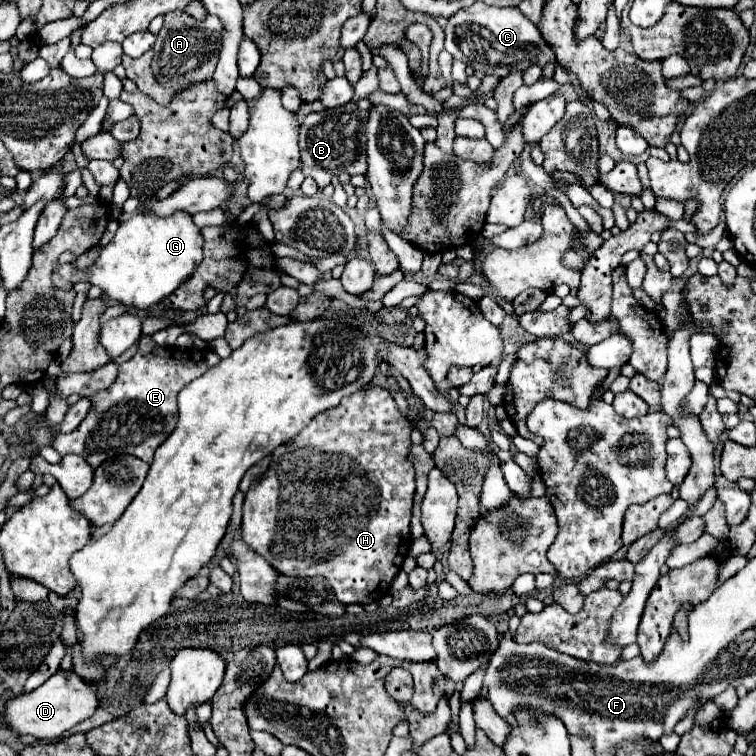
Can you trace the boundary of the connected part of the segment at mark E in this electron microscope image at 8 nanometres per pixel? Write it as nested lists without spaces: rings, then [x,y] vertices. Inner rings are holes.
[[[141,337],[137,353],[127,363],[119,365],[113,385],[93,395],[93,407],[85,421],[75,431],[57,435],[53,447],[59,455],[81,455],[93,469],[97,469],[105,459],[117,455],[133,455],[151,463],[155,449],[177,425],[179,391],[219,361],[221,359],[211,349],[159,347],[151,337]]]

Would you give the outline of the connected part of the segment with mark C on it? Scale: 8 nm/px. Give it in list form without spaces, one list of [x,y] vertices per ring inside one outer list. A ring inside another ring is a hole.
[[[475,1],[467,9],[459,9],[447,19],[445,25],[445,49],[475,69],[475,73],[505,77],[509,71],[527,69],[533,63],[545,65],[553,59],[549,45],[545,45],[539,29],[519,13],[517,7],[489,7],[483,1]]]

